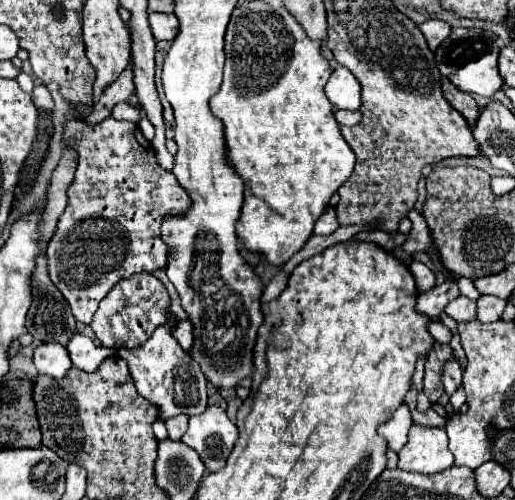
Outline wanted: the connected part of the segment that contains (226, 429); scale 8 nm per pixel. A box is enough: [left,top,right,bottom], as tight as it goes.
[182,406,238,472]

